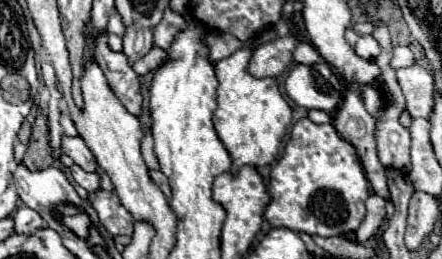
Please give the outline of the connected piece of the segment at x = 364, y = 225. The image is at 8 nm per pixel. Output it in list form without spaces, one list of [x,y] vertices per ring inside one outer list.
[[[371,194],[365,204],[367,204],[367,214],[365,214],[365,220],[361,222],[361,226],[357,230],[359,242],[365,242],[371,236],[375,236],[375,232],[379,230],[383,218],[385,218],[385,200],[381,196]]]

